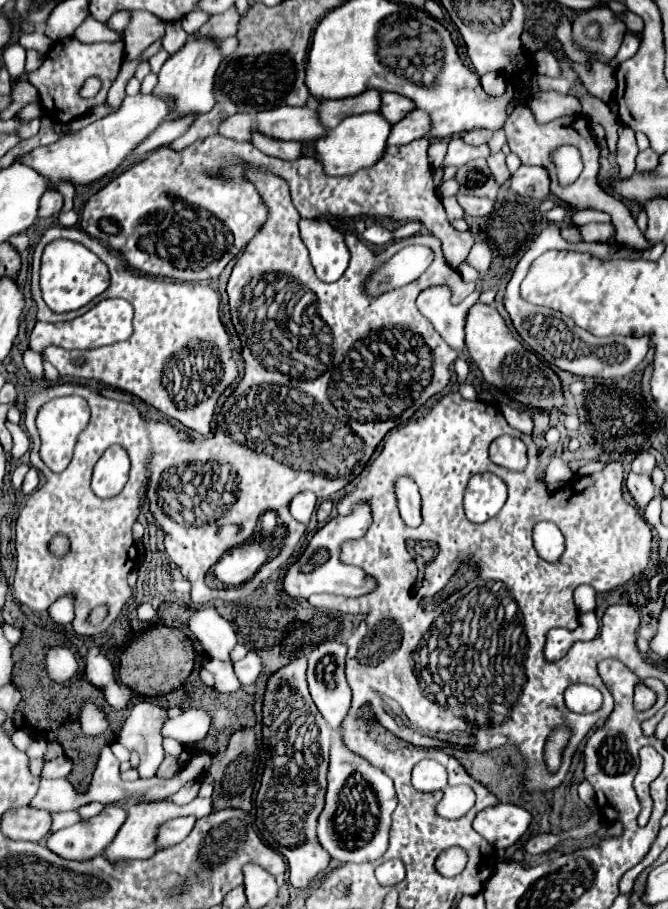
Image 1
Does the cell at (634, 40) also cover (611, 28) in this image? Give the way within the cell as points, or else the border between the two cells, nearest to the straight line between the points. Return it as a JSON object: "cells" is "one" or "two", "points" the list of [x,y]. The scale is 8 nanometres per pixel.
{"cells":"two","points":[[608,64],[616,56],[616,53],[620,50],[620,45],[622,44],[623,38],[625,37],[625,34],[627,32]]}

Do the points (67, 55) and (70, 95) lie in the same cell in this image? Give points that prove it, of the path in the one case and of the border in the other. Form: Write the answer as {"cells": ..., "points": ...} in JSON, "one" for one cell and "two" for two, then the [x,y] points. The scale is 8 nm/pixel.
{"cells":"one","points":[[64,75]]}

